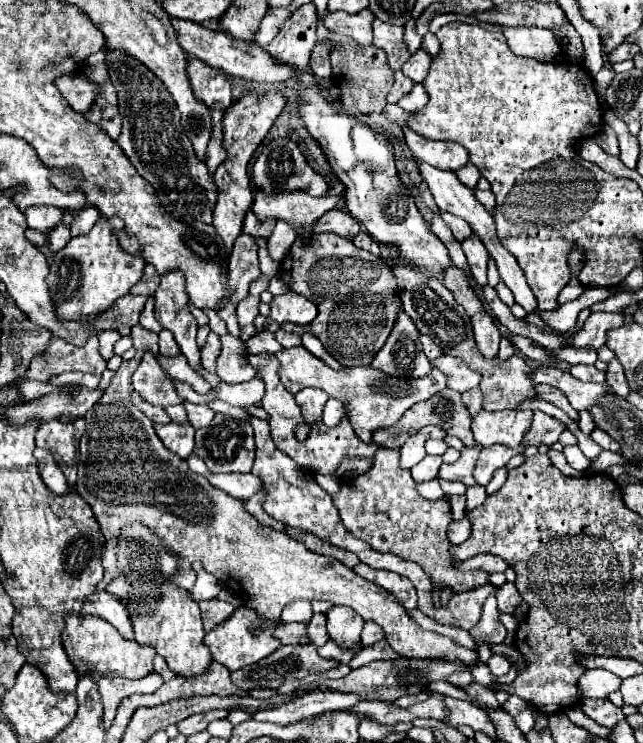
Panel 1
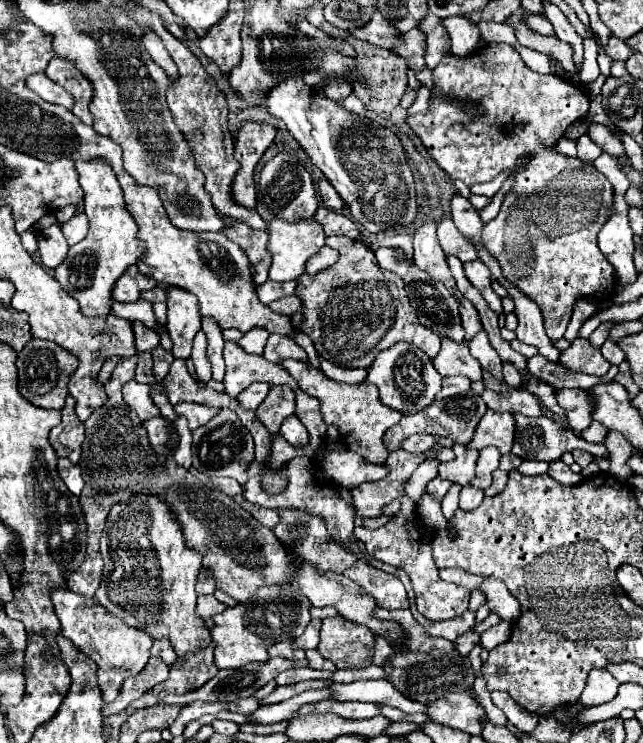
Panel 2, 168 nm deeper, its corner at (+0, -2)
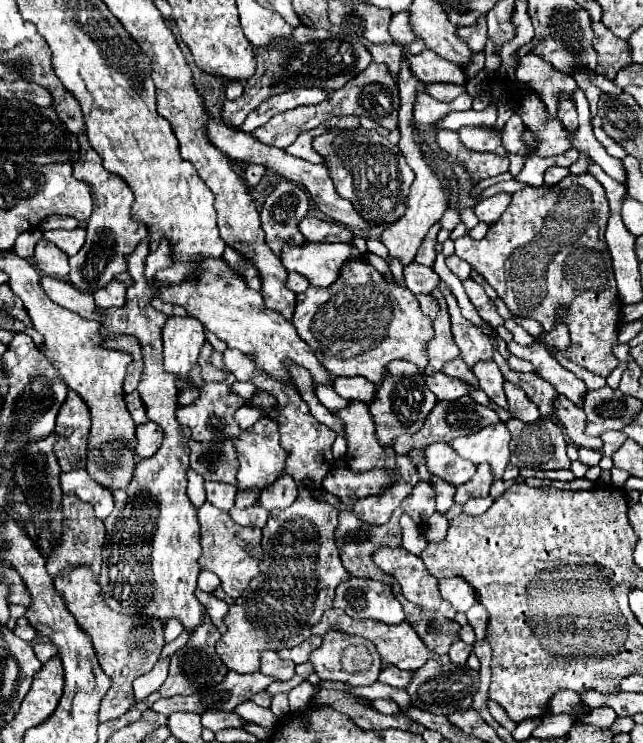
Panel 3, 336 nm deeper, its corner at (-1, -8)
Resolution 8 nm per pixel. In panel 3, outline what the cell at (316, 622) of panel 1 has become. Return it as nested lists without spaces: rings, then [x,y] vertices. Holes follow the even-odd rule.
[[[312,634],[312,636],[306,638],[302,644],[294,646],[294,648],[288,648],[288,650],[280,650],[278,656],[284,658],[284,660],[292,660],[292,662],[296,662],[296,664],[302,664],[302,662],[308,662],[310,652],[312,652],[314,648],[318,648],[320,644],[322,644],[322,638]]]

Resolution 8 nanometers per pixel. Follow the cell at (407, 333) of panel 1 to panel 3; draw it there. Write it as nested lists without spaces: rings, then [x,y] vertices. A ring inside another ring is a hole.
[[[394,360],[394,364],[390,364],[390,372],[386,372],[386,380],[382,380],[382,384],[378,384],[378,396],[374,396],[372,404],[370,404],[370,414],[376,422],[376,436],[378,442],[382,446],[392,446],[392,442],[400,436],[400,434],[414,434],[422,428],[426,416],[430,414],[430,410],[436,406],[438,398],[428,390],[426,386],[426,374],[418,372],[418,368],[414,368],[414,364],[410,362],[402,362],[402,360]]]

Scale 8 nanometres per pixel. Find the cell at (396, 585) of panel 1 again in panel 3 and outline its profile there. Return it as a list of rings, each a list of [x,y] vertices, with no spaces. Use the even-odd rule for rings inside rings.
[[[352,576],[348,582],[338,584],[336,596],[334,596],[334,608],[344,610],[352,618],[372,618],[372,620],[380,620],[384,624],[404,622],[404,608],[394,598],[392,588],[388,584],[384,584],[384,582],[376,582],[376,580],[370,580],[370,578]]]

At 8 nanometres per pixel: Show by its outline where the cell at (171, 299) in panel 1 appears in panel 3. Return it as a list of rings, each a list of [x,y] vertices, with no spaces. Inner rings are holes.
[[[170,316],[164,326],[164,368],[166,372],[180,374],[184,380],[196,364],[200,348],[206,340],[204,326],[192,316]]]

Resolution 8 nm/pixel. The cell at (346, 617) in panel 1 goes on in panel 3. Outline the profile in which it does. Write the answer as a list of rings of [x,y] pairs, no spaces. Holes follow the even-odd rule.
[[[326,632],[322,646],[316,648],[310,654],[310,662],[316,670],[316,674],[320,676],[320,680],[332,680],[332,682],[344,682],[350,686],[366,686],[366,684],[374,684],[378,680],[378,672],[382,668],[378,650],[374,648],[374,644],[370,644],[364,638],[358,636],[350,636],[344,632]]]

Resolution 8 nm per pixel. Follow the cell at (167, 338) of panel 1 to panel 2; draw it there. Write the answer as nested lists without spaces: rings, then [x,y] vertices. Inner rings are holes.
[[[138,300],[134,303],[121,303],[111,302],[111,310],[109,314],[115,314],[115,316],[121,316],[125,320],[143,322],[145,326],[155,330],[160,337],[160,344],[163,344],[167,350],[171,350],[171,340],[169,340],[169,334],[167,334],[166,328],[163,328],[157,324],[157,318],[151,308],[151,304],[147,300]]]

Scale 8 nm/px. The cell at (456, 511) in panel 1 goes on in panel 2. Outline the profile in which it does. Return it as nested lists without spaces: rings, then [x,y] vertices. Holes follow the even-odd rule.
[[[453,484],[451,488],[449,488],[449,492],[445,494],[445,498],[443,498],[443,502],[441,502],[441,506],[443,506],[443,516],[449,520],[449,518],[453,518],[453,512],[459,508],[457,504],[459,504],[459,492],[461,492],[461,488],[457,486],[457,484]]]

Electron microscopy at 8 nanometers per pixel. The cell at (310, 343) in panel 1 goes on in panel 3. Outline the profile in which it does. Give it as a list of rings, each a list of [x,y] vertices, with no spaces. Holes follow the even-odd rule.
[[[334,376],[334,390],[346,400],[360,400],[360,402],[372,402],[376,394],[376,386],[370,384],[370,380],[362,380],[362,376],[356,378]]]

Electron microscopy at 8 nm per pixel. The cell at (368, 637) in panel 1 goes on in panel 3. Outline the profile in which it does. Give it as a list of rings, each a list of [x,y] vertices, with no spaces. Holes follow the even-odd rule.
[[[382,668],[378,680],[384,684],[390,684],[394,688],[406,688],[410,684],[410,672],[404,672],[400,668]]]

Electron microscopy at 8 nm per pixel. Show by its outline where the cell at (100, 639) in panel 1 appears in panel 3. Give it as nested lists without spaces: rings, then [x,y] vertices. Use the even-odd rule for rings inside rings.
[[[88,568],[64,570],[54,580],[54,588],[64,598],[64,604],[76,618],[78,626],[92,638],[98,662],[106,676],[112,680],[112,686],[100,704],[100,722],[122,716],[136,702],[132,694],[132,682],[138,676],[150,672],[160,656],[164,646],[164,622],[154,618],[154,624],[148,624],[140,616],[124,616],[110,610],[100,596],[98,580],[94,580],[94,574]]]

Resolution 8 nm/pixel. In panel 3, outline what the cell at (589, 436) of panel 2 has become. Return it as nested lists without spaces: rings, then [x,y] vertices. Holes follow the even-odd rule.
[[[606,432],[600,436],[602,442],[604,442],[604,448],[602,448],[602,454],[604,456],[612,456],[620,446],[622,442],[626,440],[626,434],[624,432]]]

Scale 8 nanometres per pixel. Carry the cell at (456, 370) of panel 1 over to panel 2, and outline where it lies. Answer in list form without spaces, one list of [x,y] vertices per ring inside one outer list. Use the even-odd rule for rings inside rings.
[[[441,338],[441,350],[433,358],[433,366],[441,376],[467,376],[471,382],[481,380],[481,364],[469,354],[465,342],[455,342],[451,338]]]

